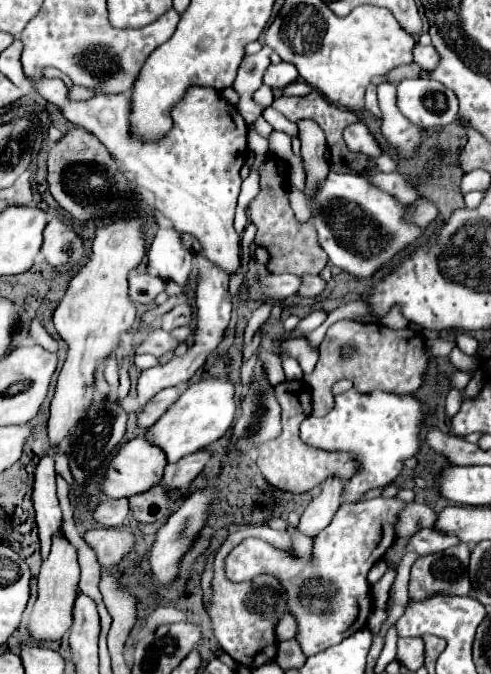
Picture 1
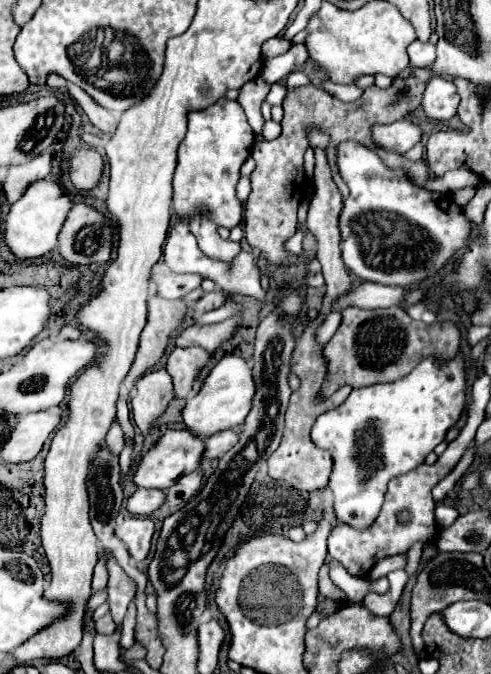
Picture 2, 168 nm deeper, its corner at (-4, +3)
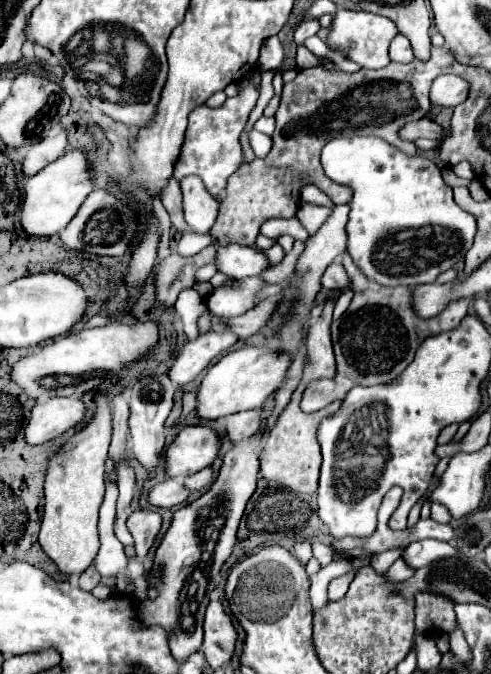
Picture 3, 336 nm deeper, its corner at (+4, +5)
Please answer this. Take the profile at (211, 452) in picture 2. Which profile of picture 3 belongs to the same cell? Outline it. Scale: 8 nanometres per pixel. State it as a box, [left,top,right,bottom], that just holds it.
[225,410,259,444]

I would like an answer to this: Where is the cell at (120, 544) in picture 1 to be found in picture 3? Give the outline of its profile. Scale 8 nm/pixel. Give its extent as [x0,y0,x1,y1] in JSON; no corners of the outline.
[127,510,161,560]

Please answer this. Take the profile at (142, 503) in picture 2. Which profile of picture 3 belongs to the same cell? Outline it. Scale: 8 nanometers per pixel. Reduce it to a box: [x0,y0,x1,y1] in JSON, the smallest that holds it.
[147,478,189,508]

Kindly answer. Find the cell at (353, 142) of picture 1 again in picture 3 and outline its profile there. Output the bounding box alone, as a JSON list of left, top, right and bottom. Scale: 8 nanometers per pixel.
[399,118,445,140]

